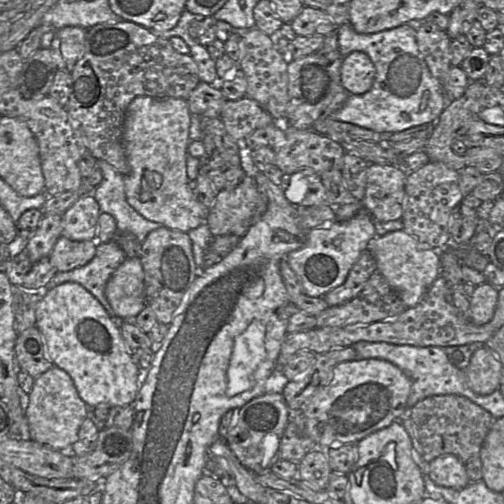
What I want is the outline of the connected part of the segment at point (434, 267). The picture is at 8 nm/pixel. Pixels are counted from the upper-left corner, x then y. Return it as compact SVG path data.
M397 230L374 237L369 243L377 269L397 292L406 308L415 306L440 276L440 251L425 248L404 230Z

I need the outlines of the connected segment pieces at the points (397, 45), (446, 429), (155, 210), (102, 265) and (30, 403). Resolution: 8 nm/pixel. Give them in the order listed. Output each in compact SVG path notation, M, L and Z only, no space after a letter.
M348 22L337 28L337 36L342 56L353 51L364 52L376 70L370 90L360 95L349 94L344 106L329 117L377 132L400 132L437 121L447 98L442 82L432 75L419 51L416 30L403 24L373 34L360 34Z
M460 395L426 397L409 408L409 416L416 425L416 432L423 448L423 458L428 463L445 454L457 456L464 464L472 457L478 457L496 420L487 410Z
M138 96L128 105L123 125L123 146L129 173L124 176L126 200L145 219L163 227L188 233L206 223L209 209L201 204L188 186L186 170L187 147L190 143L191 113L182 98Z
M115 241L107 243L98 243L96 246L95 256L92 258L90 262L88 262L86 265L82 267L75 268L70 271L57 272L48 282L44 290L46 292L47 290L52 289L55 286L65 282L76 282L82 285L86 290L88 290L102 304L102 306L106 309L110 316L118 324L120 324L123 321L123 319L118 318L113 313L113 310L105 296L105 288L112 274L125 261L126 258L127 256L125 252L120 248L120 246Z
M53 365L49 370L34 378L28 394L25 418L30 439L55 451L69 451L77 440L80 425L87 416L88 407L79 397L71 377Z

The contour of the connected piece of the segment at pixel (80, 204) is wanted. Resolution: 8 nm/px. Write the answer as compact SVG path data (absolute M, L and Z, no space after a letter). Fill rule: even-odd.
M92 194L80 197L62 215L62 236L74 241L96 241L100 213L99 204Z

